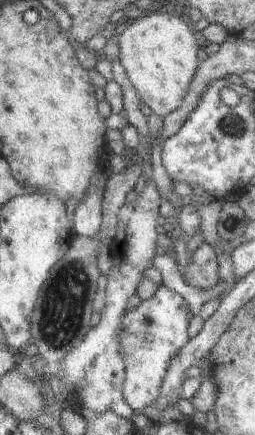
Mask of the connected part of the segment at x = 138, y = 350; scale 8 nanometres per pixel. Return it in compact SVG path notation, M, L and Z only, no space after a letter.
M163 284L151 298L142 299L139 306L122 315L119 336L122 337L121 354L126 358L123 397L134 410L144 410L158 400L171 357L188 342L186 329L190 319L189 306L183 296Z

